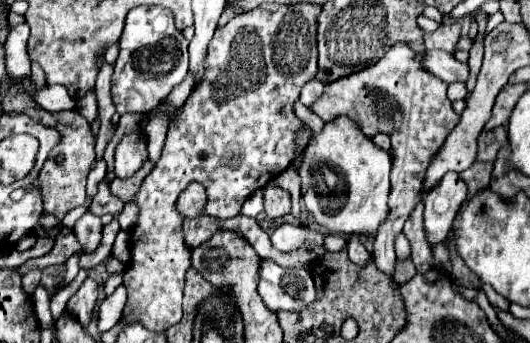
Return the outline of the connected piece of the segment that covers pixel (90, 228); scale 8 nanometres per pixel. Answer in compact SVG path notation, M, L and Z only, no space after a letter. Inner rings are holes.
M85 213L73 227L75 237L79 239L85 253L93 253L101 245L101 229L103 223L93 213Z

